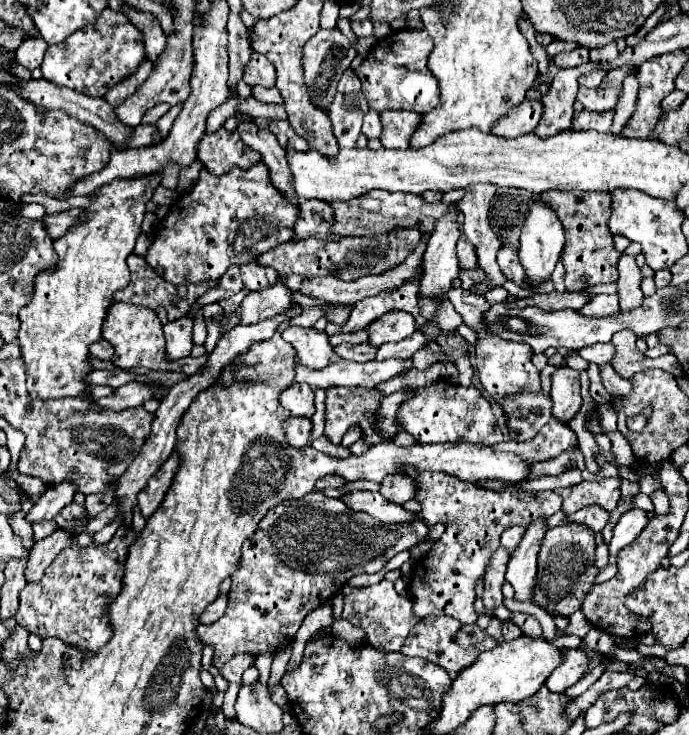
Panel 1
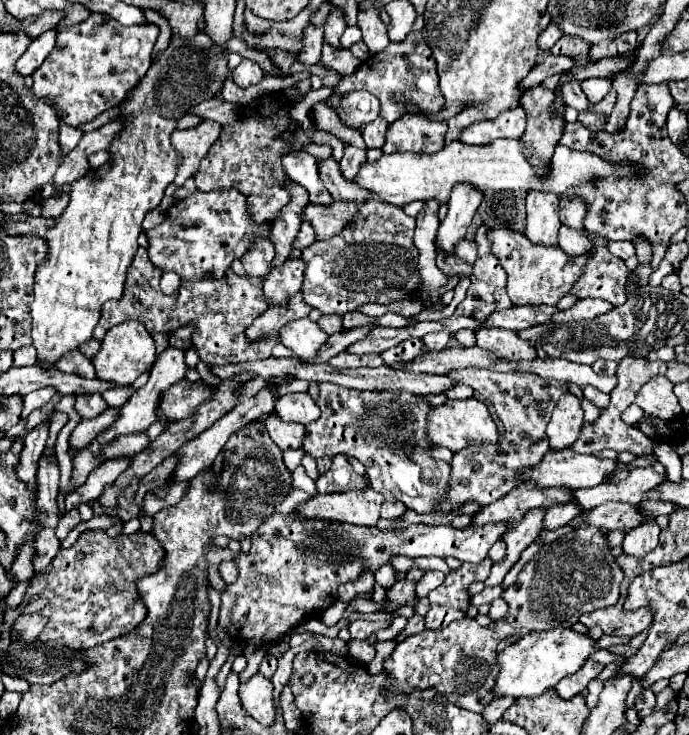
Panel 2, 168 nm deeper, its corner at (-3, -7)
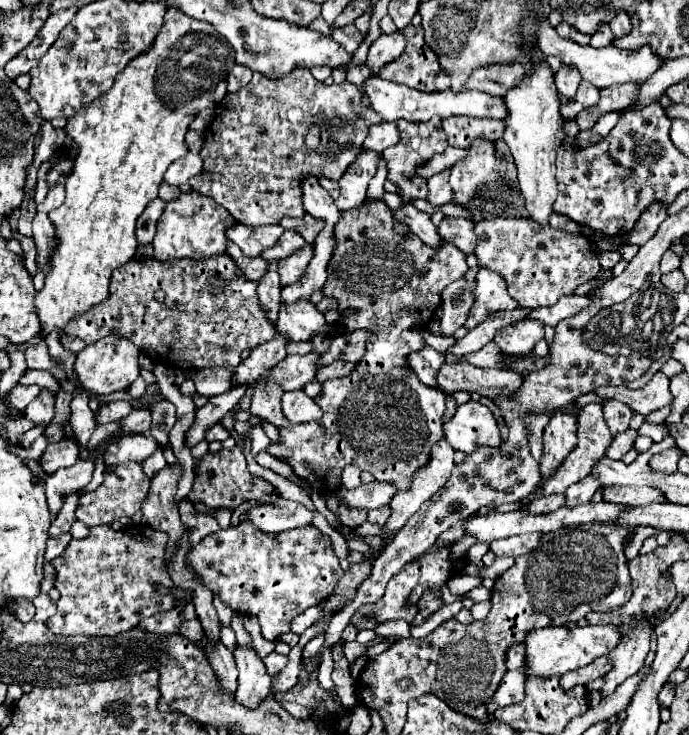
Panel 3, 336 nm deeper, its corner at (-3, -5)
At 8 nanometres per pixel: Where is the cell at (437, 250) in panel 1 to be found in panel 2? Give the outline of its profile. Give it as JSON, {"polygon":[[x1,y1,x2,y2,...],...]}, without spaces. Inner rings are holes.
{"polygon":[[457,184,451,192,451,198,447,202,449,212,447,218,441,220,435,246,439,252,447,252,451,256,455,252,455,244,465,238,467,228,471,226,473,214,477,212,479,204,483,200,483,194,469,184]]}

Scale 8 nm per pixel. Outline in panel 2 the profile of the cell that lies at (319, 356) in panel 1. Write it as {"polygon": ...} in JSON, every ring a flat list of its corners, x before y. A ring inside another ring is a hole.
{"polygon":[[309,318,295,320,281,328,281,342,293,352,297,358,313,360,319,356,319,348,327,342,327,334]]}

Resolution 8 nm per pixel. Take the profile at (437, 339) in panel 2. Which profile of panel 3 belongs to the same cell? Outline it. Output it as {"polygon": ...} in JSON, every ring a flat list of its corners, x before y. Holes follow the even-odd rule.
{"polygon":[[459,278,451,282,443,294,441,294,441,332,443,336,453,336,457,328,461,328,467,320,467,314,475,302,475,282,467,282,465,278]]}

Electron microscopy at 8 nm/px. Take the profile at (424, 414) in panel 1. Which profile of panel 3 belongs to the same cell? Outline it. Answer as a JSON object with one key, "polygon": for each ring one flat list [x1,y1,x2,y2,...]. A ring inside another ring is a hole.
{"polygon":[[473,400,461,404,455,416,447,424,443,424,443,430,447,442,455,450,461,450,465,454,471,454,481,446,497,448,501,444,501,432,491,410]]}

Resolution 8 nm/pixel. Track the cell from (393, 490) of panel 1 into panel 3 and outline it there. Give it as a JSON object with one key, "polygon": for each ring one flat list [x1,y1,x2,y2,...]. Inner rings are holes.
{"polygon":[[383,506,383,508,377,508,377,510,369,510,369,516,367,516,367,522,383,526,383,522,387,522,389,514,391,514,389,506]]}

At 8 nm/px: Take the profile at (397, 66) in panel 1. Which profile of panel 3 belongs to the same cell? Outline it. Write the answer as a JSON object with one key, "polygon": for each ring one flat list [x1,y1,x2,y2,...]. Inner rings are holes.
{"polygon":[[409,24,402,30,407,41,403,54,381,70,383,80,399,82,421,92,441,92,451,86,445,70,439,66,435,52,425,44,421,26]]}

